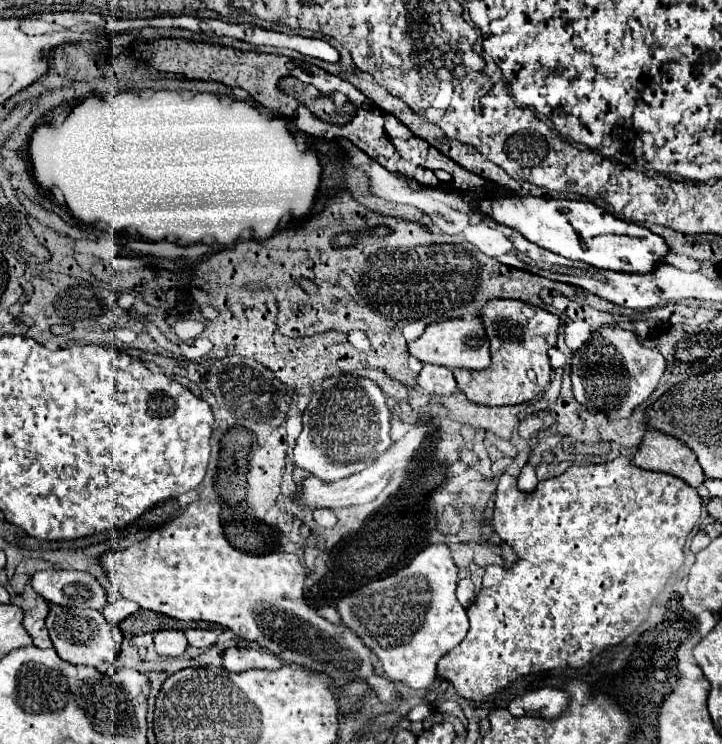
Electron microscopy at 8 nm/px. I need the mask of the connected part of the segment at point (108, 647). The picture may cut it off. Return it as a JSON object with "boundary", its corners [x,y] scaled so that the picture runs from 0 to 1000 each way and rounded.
{"boundary":[[[69,812],[64,841],[66,841],[69,858],[75,863],[80,882],[97,892],[122,892],[122,895],[136,898],[139,903],[147,903],[158,892],[166,876],[169,847],[161,839],[150,836],[144,825],[133,820],[111,820],[111,817]]]}

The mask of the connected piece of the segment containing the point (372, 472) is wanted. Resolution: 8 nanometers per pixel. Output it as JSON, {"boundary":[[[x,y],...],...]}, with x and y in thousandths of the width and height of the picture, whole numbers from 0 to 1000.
{"boundary":[[[571,578],[571,581],[565,581],[551,597],[543,597],[543,602],[537,602],[515,626],[510,626],[499,637],[490,637],[488,642],[476,642],[471,648],[446,648],[446,645],[440,645],[435,640],[421,642],[416,659],[407,664],[407,675],[413,680],[421,680],[421,683],[471,683],[471,680],[504,677],[504,675],[518,672],[532,659],[532,653],[537,651],[537,645],[546,637],[546,632],[562,626],[571,618],[571,613],[579,605],[579,599],[584,597],[587,586],[590,586],[587,578]]]}

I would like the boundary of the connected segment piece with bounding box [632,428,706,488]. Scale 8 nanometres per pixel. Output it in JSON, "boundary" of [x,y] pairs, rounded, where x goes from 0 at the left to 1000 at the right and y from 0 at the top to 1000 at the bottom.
{"boundary":[[[898,575],[886,605],[875,616],[875,624],[881,624],[884,629],[939,640],[961,656],[967,656],[978,645],[964,610],[945,591],[909,575]]]}

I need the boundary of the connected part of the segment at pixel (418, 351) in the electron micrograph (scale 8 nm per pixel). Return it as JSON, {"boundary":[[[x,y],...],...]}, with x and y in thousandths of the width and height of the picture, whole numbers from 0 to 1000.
{"boundary":[[[665,427],[659,430],[618,430],[590,438],[587,449],[565,462],[565,473],[590,489],[607,489],[618,495],[645,495],[645,497],[670,497],[679,492],[679,457]]]}

